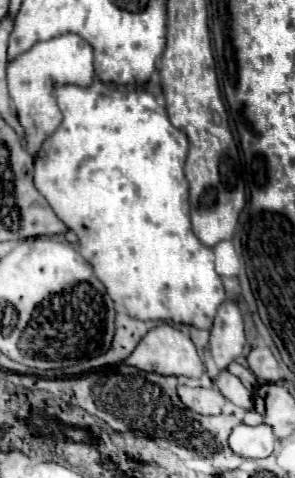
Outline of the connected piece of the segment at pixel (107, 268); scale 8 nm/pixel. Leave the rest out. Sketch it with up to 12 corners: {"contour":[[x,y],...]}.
{"contour":[[56,88],[34,186],[138,320],[208,330],[188,138],[143,88]]}

